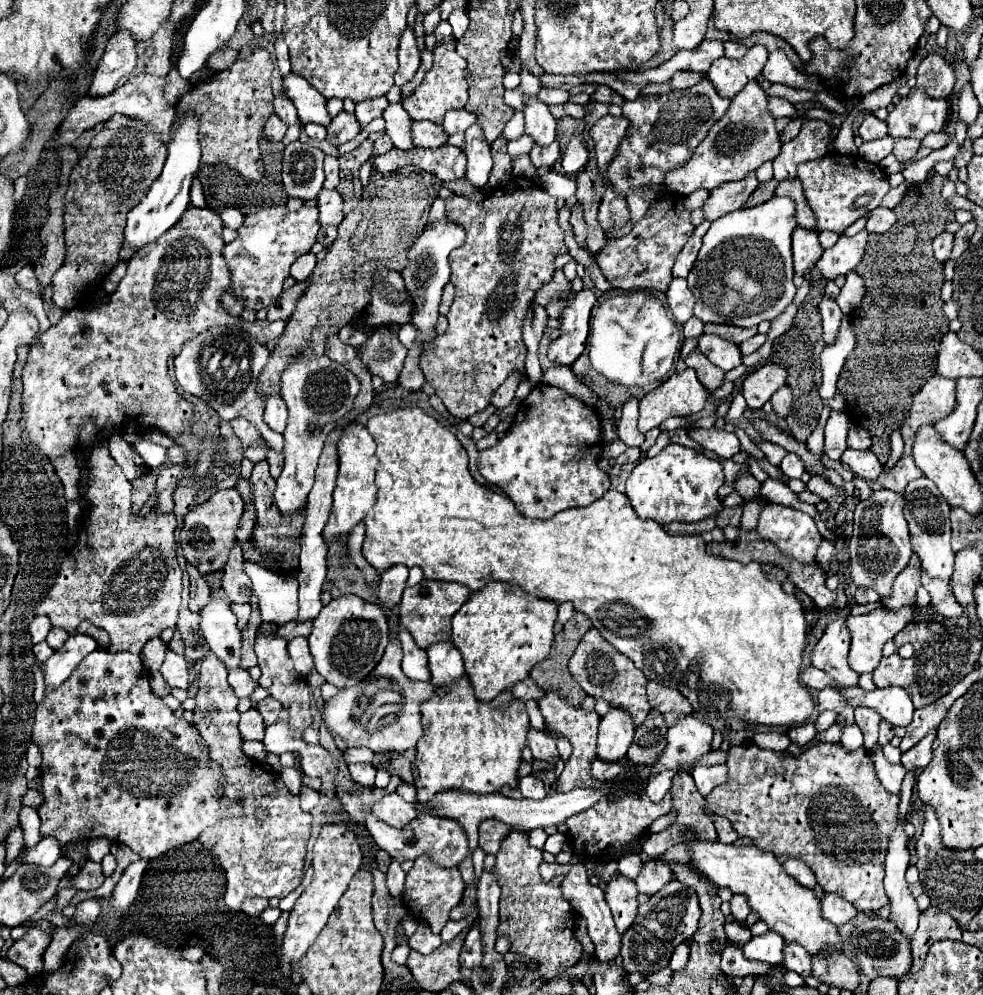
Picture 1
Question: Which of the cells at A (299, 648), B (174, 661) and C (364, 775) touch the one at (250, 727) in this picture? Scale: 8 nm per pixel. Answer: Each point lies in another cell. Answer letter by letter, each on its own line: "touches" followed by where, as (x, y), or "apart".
A: apart
B: apart
C: apart

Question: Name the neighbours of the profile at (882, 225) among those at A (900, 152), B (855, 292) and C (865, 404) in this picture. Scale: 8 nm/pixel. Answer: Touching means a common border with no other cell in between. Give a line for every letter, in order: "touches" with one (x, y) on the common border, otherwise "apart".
A: apart
B: apart
C: touches (889, 227)

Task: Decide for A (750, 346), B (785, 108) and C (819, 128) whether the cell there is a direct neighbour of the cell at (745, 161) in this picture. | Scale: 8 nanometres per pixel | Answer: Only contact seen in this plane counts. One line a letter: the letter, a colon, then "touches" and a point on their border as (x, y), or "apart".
A: apart
B: touches (768, 110)
C: touches (779, 153)

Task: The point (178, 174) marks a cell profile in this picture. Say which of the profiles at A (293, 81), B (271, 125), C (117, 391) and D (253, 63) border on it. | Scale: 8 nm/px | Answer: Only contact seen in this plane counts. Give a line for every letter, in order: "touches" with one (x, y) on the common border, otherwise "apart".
A: apart
B: apart
C: touches (165, 231)
D: touches (199, 130)

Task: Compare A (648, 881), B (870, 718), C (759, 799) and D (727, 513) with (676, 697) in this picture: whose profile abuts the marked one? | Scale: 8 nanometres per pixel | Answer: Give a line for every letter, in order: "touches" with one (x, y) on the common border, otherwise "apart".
A: apart
B: apart
C: apart
D: apart

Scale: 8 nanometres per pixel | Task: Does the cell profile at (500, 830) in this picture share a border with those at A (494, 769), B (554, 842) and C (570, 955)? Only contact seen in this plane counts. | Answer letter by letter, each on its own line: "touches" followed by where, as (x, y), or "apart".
A: apart
B: apart
C: touches (504, 838)

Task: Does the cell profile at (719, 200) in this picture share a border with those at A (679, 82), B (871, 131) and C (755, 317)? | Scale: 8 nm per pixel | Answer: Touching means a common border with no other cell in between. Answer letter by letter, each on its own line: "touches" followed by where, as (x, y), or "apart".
A: apart
B: apart
C: touches (727, 213)

